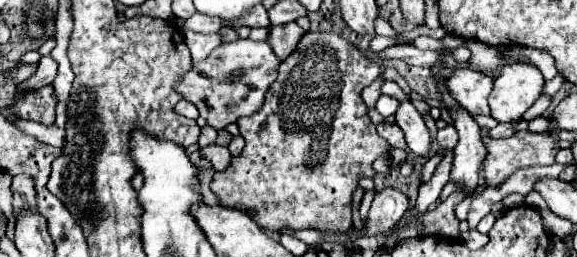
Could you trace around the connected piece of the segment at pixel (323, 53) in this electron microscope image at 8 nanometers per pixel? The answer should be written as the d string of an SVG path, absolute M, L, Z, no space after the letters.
M308 32L300 48L280 64L280 76L268 90L264 108L252 116L240 118L236 124L246 140L240 156L232 158L232 166L216 172L210 190L218 196L220 206L248 214L260 228L278 232L282 228L304 230L318 228L322 232L346 232L352 226L352 192L358 176L374 176L372 162L382 154L392 156L391 169L406 162L406 152L396 150L378 136L376 126L366 114L360 98L364 86L378 78L376 62L364 58L356 46L338 34Z

